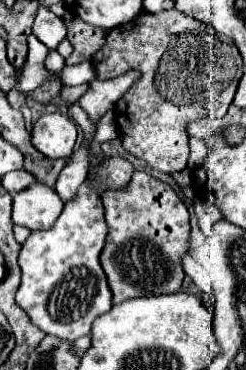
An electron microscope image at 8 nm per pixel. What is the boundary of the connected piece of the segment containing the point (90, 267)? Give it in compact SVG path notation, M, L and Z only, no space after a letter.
M78 101L70 103L68 111L84 131L82 145L88 151L90 171L76 197L66 203L56 225L46 231L32 231L30 237L22 243L18 261L22 269L22 283L16 291L16 305L22 307L28 313L30 321L46 335L74 341L82 335L88 335L92 329L92 321L112 309L112 293L106 281L106 273L100 265L100 253L108 235L102 207L104 189L96 189L92 185L92 179L96 179L94 171L108 159L108 155L92 153L90 145L94 141L96 127L88 113L78 105Z

